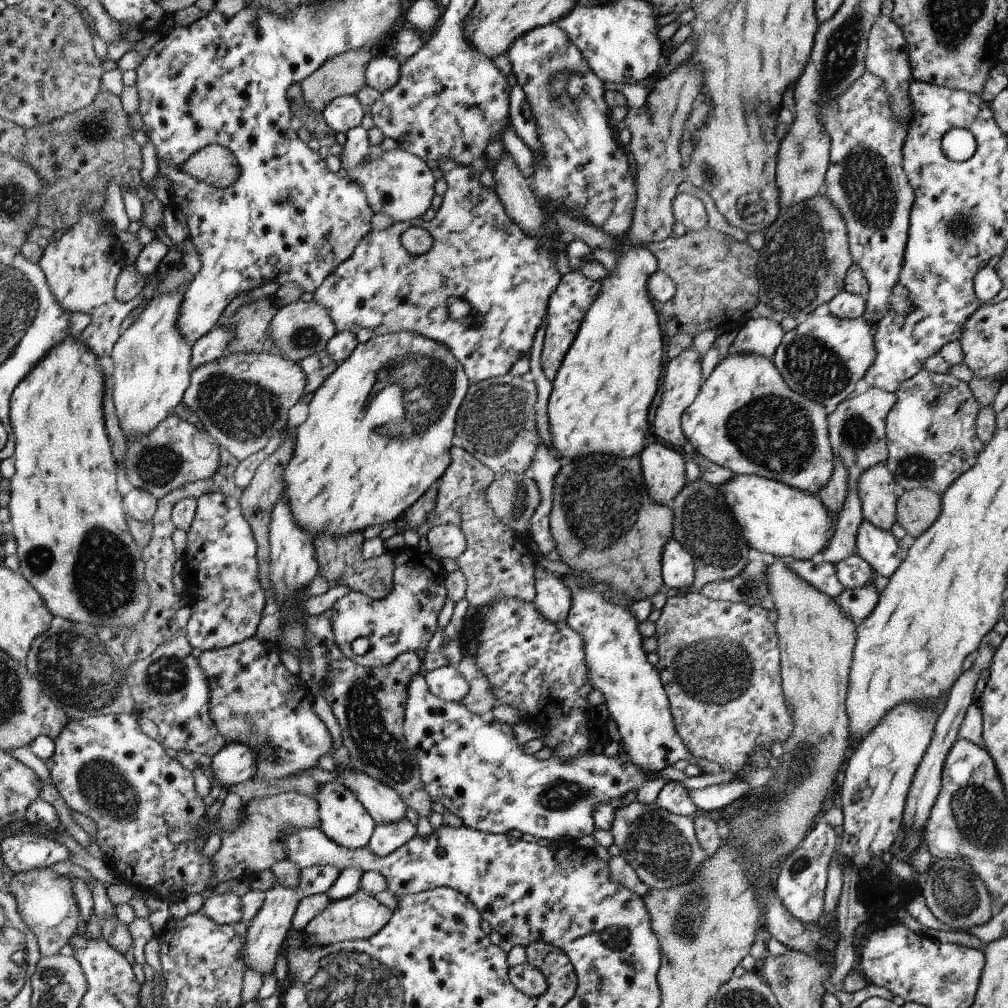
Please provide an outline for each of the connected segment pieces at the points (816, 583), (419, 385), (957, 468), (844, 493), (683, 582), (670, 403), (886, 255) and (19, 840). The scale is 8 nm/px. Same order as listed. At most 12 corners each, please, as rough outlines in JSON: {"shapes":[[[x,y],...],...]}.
{"shapes":[[[821,558],[790,564],[802,580],[835,598],[846,588]],[[373,336],[298,426],[284,498],[314,537],[401,521],[450,465],[470,378]],[[920,370],[895,393],[887,466],[940,496],[976,465],[981,405]],[[835,456],[834,478],[817,496],[828,514],[838,514],[848,498],[848,470]],[[672,537],[663,550],[665,589],[688,588],[695,560]],[[694,347],[664,370],[653,433],[681,450],[682,418],[699,396],[701,359]],[[867,69],[822,103],[823,193],[870,282],[869,323],[892,310],[915,190],[910,126]],[[30,832],[3,841],[11,874],[71,860],[70,850]]]}

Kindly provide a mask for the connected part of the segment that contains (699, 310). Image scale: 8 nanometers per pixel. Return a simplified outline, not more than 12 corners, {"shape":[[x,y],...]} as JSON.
{"shape":[[708,226],[643,247],[676,284],[668,337],[739,332],[760,254]]}

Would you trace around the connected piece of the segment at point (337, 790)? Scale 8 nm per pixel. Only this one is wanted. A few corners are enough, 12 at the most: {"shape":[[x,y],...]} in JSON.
{"shape":[[341,782],[320,786],[321,832],[338,846],[367,846],[375,820]]}

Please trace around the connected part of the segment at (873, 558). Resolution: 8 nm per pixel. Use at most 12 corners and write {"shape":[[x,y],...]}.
{"shape":[[862,521],[856,553],[874,575],[891,578],[903,564],[890,530]]}

